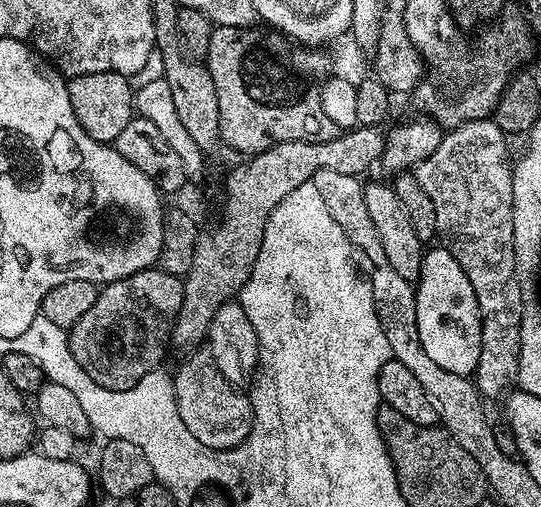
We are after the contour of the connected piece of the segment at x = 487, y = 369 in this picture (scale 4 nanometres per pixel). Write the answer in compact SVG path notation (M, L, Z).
M494 119L465 122L450 129L444 135L441 146L437 146L429 158L413 169L417 182L421 182L421 190L425 190L429 202L433 202L433 214L437 214L437 236L442 247L447 248L453 258L457 258L461 270L465 270L469 277L473 294L477 294L477 306L481 314L481 362L477 362L475 367L473 383L483 398L502 397L519 379L521 322L525 305L513 246L513 164L510 159L507 161L507 142L508 137Z

